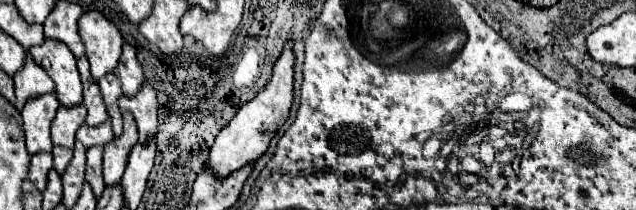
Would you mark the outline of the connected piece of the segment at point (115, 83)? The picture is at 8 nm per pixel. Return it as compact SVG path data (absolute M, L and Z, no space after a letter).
M107 73L103 79L99 79L99 87L101 87L103 99L105 99L105 105L107 105L107 113L109 113L111 123L113 123L113 133L115 133L115 137L119 137L123 133L121 111L117 107L117 99L123 95L121 83L113 73Z

